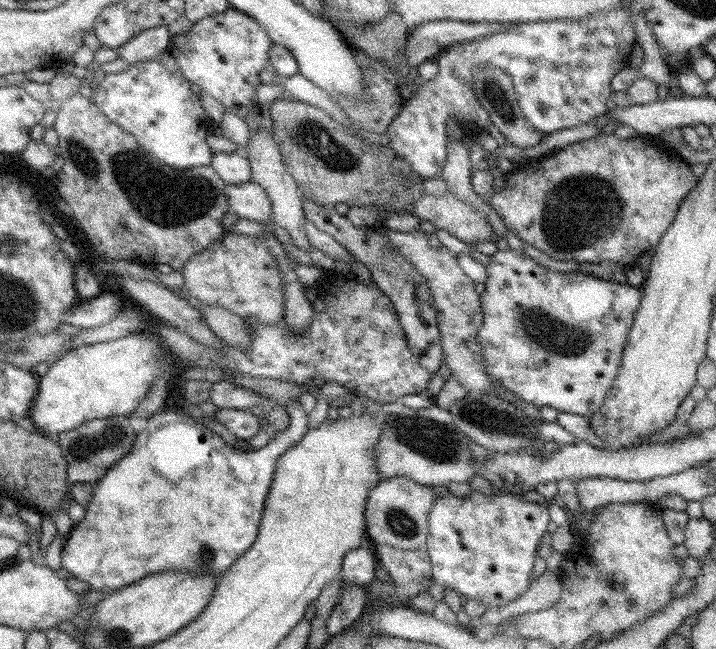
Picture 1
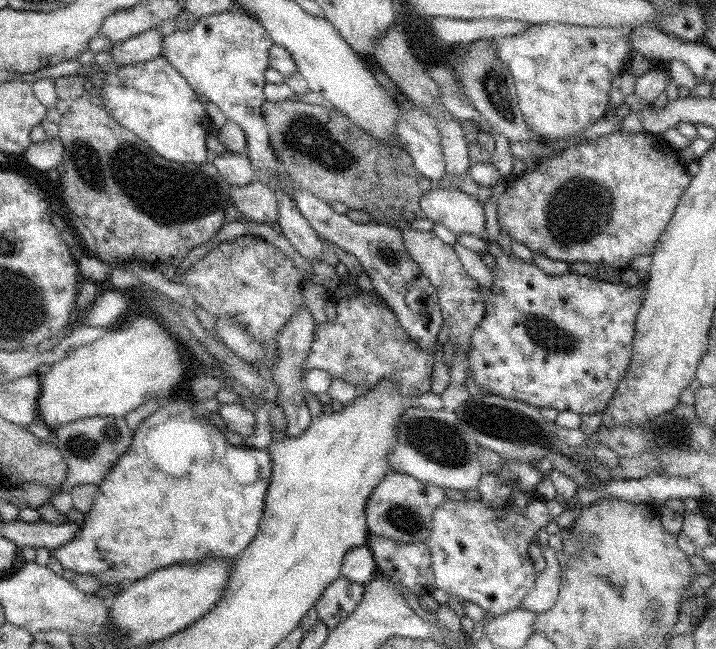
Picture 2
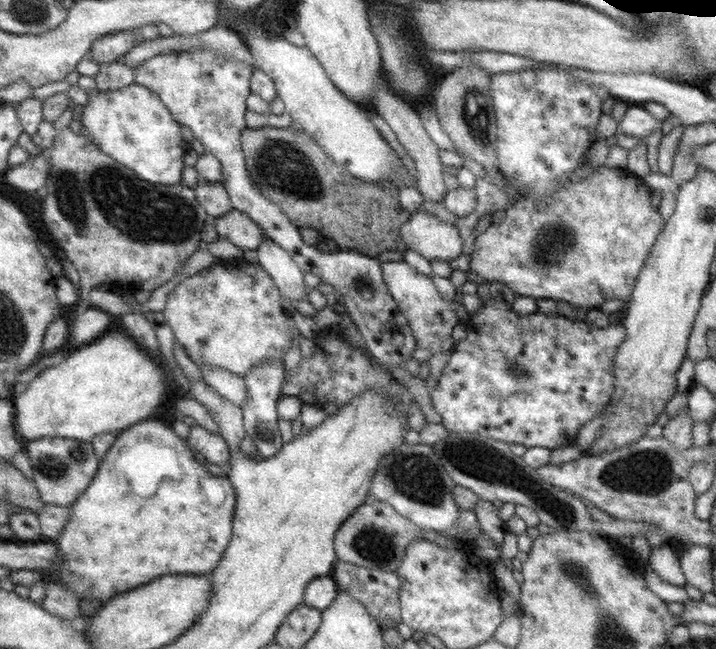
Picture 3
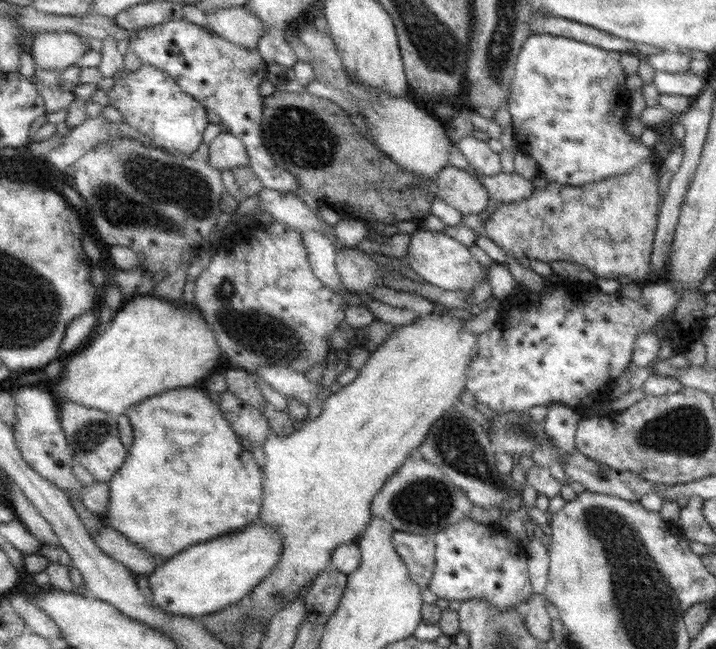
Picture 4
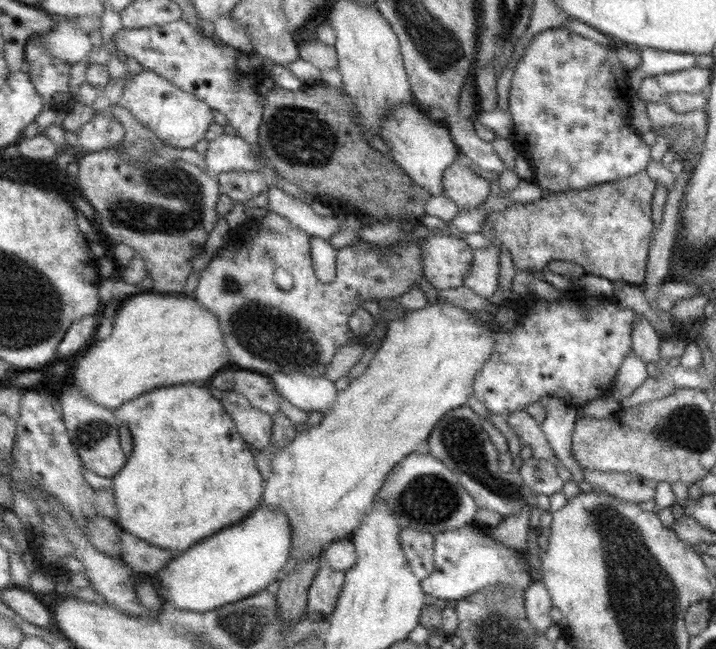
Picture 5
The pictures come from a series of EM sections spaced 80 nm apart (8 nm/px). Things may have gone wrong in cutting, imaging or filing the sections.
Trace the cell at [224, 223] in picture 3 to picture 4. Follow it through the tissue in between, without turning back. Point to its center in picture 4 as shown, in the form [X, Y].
[288, 208]

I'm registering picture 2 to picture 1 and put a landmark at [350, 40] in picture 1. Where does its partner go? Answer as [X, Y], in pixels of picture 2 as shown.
[350, 40]

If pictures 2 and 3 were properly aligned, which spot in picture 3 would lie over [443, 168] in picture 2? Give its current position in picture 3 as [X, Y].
[421, 201]

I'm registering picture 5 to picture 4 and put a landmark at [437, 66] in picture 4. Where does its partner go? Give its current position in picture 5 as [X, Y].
[437, 66]

